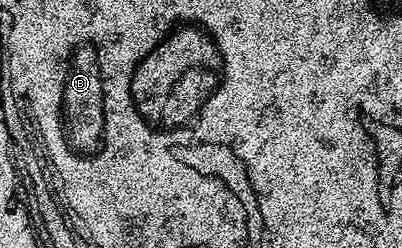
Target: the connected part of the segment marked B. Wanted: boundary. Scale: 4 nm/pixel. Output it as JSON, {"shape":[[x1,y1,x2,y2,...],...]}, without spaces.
{"shape":[[91,36,81,37,81,42,67,44,67,52,62,52,57,62,57,90,59,100,51,116,57,118,59,141,62,148,67,148,67,156,75,156,77,162,90,162,98,158,101,150,107,148,107,80,105,69,99,60,99,44,91,40]]}

